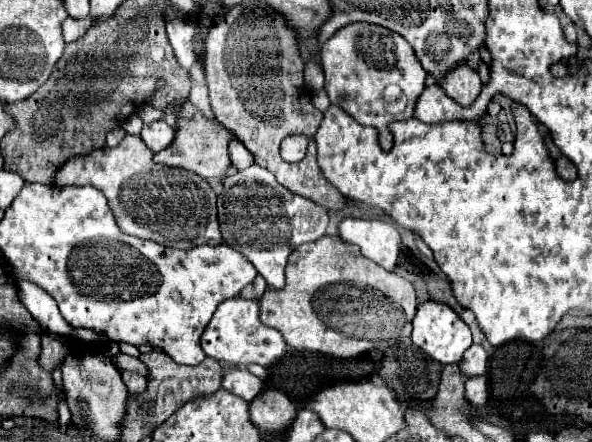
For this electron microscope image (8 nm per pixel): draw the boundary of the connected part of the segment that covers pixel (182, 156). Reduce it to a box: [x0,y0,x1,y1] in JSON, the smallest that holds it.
[154,103,234,179]

